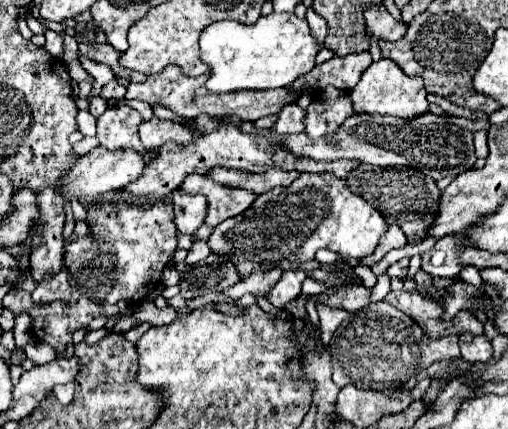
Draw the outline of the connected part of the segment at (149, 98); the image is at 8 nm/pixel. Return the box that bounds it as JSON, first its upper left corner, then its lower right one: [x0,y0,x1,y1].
[124,66,296,120]

